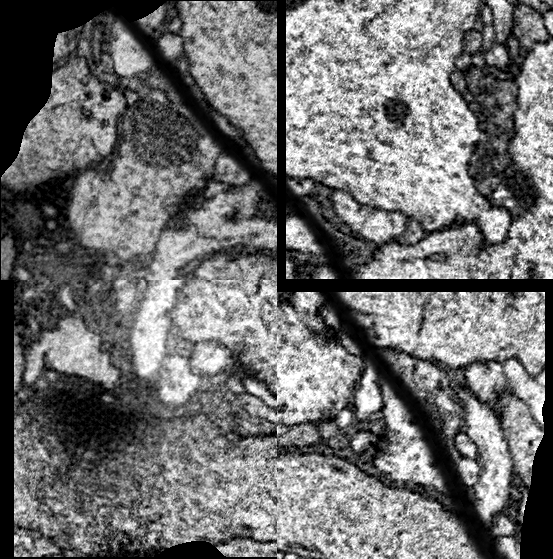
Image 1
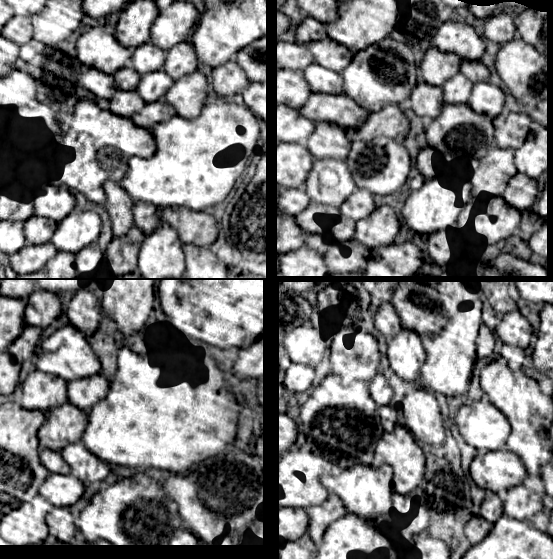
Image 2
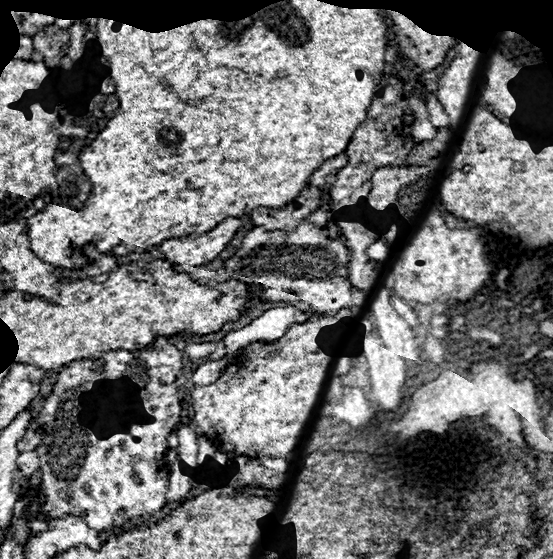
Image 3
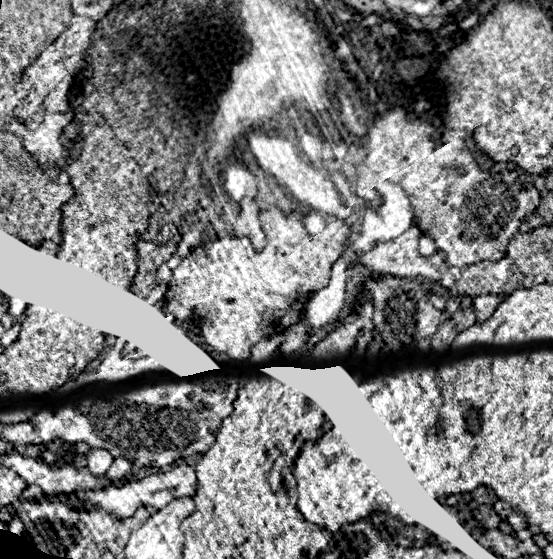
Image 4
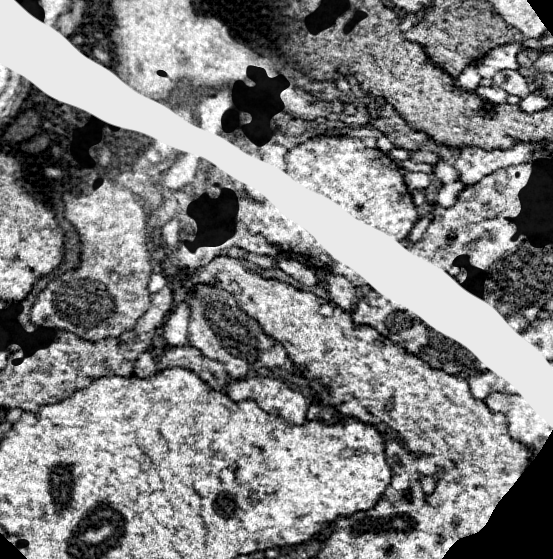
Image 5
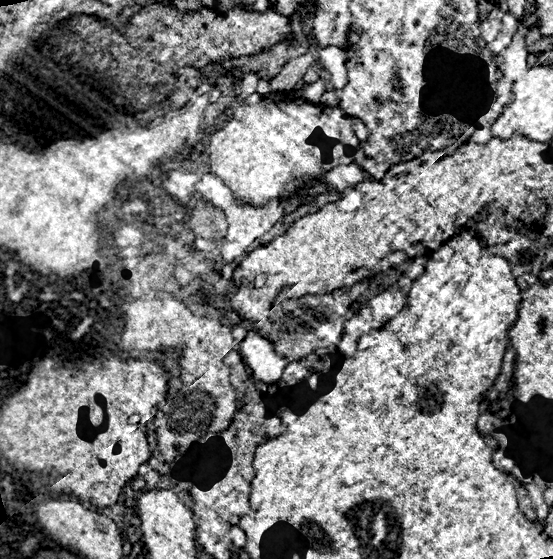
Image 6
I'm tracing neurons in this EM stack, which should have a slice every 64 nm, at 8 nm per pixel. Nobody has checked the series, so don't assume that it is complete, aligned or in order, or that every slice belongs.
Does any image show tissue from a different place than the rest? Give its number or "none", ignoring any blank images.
2

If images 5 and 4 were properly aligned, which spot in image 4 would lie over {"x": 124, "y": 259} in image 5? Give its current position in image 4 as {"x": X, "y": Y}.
{"x": 433, "y": 209}

